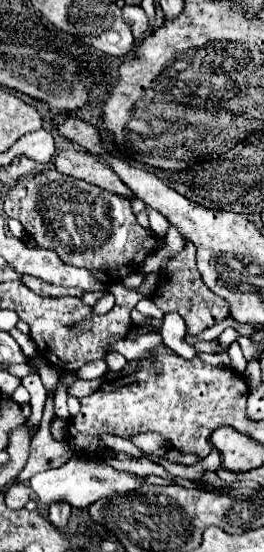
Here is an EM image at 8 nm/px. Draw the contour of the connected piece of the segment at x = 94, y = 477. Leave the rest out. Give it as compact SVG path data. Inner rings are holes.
M74 454L64 466L32 476L30 486L32 486L34 494L40 498L40 502L44 502L46 508L50 508L56 502L66 502L74 508L86 508L92 502L96 502L98 498L104 498L104 496L110 496L116 492L136 490L136 488L140 488L140 482L138 482L138 476L116 472L104 460L90 460L85 456L80 457Z

